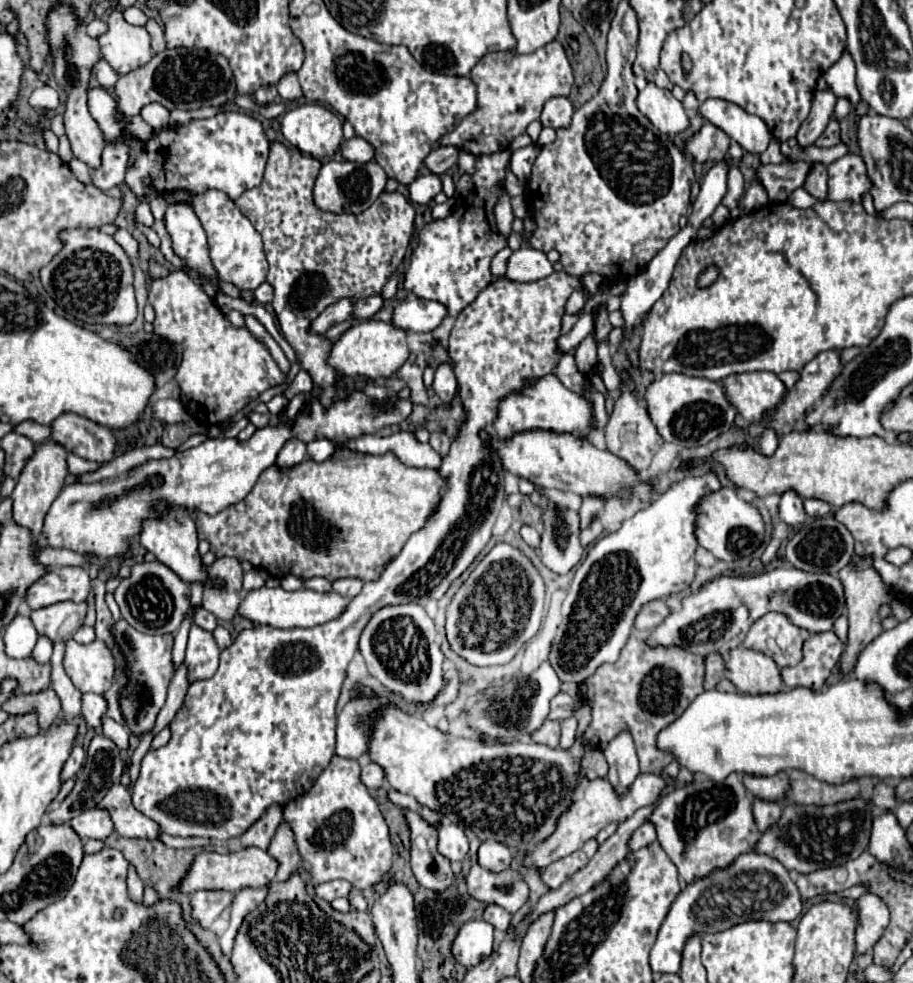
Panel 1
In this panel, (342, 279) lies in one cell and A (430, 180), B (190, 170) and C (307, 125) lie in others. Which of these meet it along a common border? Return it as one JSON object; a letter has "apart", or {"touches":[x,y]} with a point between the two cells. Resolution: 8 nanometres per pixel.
{"A":{"touches":[411,201]},"B":{"touches":[263,173]},"C":{"touches":[305,153]}}

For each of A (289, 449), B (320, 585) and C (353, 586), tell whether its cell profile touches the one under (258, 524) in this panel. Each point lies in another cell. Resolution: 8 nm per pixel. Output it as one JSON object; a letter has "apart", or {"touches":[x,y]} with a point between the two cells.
{"A":{"touches":[290,468]},"B":{"touches":[319,576]},"C":{"touches":[347,577]}}

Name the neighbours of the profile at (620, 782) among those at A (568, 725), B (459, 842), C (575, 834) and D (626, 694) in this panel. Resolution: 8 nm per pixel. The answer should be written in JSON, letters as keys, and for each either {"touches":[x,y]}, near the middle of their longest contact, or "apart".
{"A":"apart","B":"apart","C":{"touches":[626,792]},"D":{"touches":[633,744]}}

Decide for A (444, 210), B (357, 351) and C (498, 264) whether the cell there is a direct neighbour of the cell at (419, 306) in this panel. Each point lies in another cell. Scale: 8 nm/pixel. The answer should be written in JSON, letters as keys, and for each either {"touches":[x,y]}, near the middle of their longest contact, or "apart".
{"A":"apart","B":{"touches":[397,327]},"C":"apart"}

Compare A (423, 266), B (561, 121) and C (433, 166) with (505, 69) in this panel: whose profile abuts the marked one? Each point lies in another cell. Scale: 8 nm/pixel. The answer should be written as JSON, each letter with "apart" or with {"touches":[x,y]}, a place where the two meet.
{"A":{"touches":[493,153]},"B":{"touches":[547,101]},"C":{"touches":[449,146]}}

